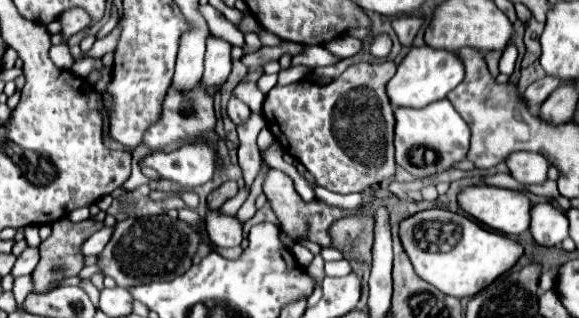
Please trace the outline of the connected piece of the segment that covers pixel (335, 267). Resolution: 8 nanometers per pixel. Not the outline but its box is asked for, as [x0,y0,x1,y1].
[325,260,352,276]

